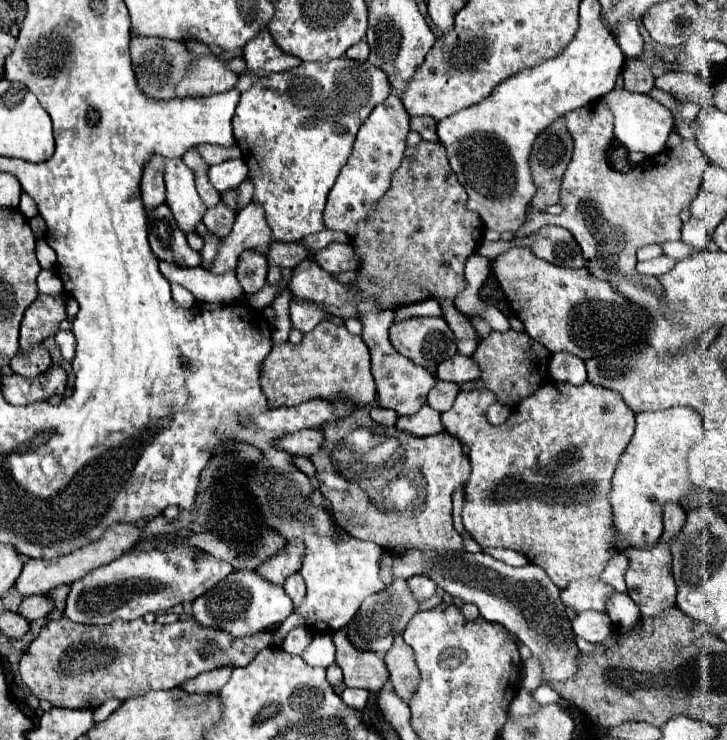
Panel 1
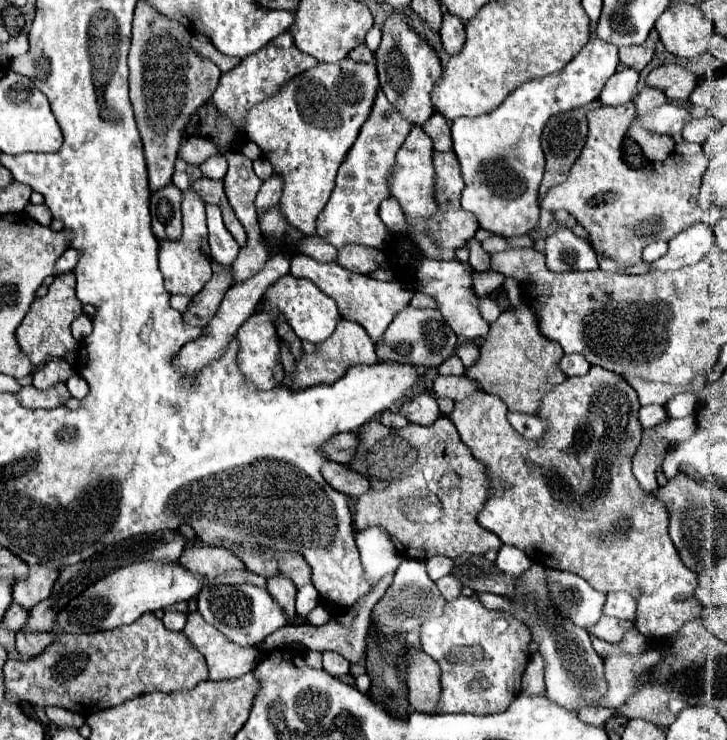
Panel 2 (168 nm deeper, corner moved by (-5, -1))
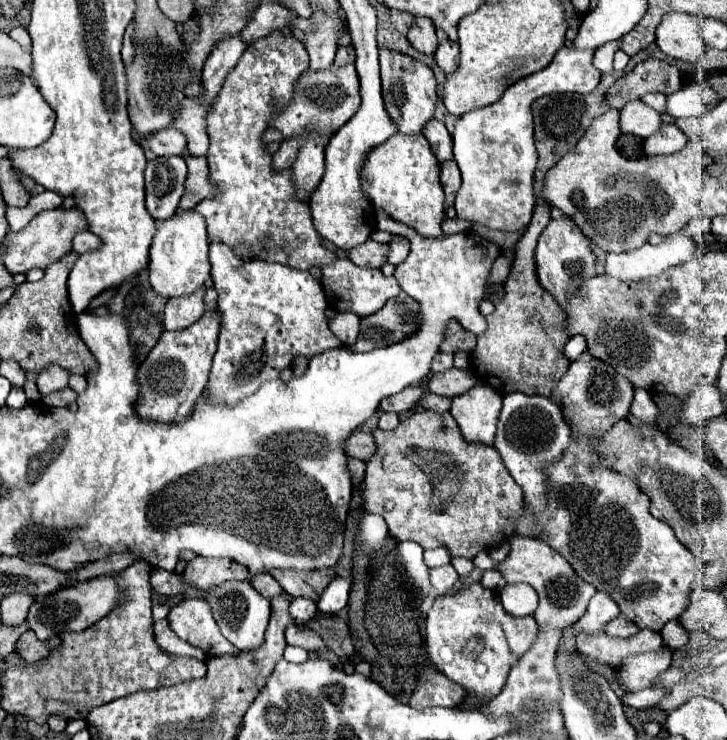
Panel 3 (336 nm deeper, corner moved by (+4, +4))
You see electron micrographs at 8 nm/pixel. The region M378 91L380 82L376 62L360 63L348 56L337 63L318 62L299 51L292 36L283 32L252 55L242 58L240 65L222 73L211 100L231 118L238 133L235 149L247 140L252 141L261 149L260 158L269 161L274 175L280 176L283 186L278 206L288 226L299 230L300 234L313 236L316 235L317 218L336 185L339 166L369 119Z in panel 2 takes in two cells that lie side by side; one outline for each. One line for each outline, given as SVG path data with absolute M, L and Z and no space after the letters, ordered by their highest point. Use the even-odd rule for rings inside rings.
M283 32L252 55L242 58L240 65L235 66L227 73L222 73L211 100L223 114L231 118L235 132L238 133L235 149L239 149L241 143L247 141L243 132L246 112L257 103L261 103L267 97L271 97L271 95L280 91L281 86L286 81L290 81L294 75L299 75L299 73L311 69L311 67L317 65L317 62L311 55L299 51L292 36L288 32Z
M347 56L337 63L317 62L311 69L294 75L281 86L280 91L246 112L243 124L246 140L258 145L260 158L269 161L274 175L280 176L283 183L278 203L280 214L284 215L288 226L299 230L300 234L316 235L316 221L329 202L339 166L347 158L361 127L369 119L378 91L380 82L376 62L360 63Z

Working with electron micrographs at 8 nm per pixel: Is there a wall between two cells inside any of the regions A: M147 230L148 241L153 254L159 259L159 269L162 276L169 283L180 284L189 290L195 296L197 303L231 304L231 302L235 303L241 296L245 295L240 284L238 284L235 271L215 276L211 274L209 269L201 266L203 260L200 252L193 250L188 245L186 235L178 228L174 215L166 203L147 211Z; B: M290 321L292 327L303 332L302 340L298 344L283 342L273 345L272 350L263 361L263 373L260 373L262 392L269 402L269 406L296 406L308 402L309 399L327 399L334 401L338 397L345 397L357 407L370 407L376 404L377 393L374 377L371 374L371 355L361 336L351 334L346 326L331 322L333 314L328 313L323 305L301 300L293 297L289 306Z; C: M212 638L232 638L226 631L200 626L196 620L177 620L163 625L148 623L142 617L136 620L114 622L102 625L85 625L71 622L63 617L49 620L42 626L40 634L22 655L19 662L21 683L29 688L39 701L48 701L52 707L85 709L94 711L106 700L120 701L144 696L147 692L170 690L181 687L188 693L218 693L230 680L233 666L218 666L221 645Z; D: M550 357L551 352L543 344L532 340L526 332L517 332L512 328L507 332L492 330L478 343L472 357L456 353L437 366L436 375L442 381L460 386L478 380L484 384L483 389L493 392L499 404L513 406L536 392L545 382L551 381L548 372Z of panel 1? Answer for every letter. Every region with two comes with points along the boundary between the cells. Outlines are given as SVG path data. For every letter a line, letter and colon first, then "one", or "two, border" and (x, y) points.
A: two, border (159, 261), (172, 261), (179, 265), (200, 265)
B: two, border (329, 320), (323, 319), (311, 331), (303, 334)
C: two, border (215, 668), (199, 673), (185, 681), (181, 686)
D: two, border (472, 356), (480, 368), (480, 375), (475, 379)

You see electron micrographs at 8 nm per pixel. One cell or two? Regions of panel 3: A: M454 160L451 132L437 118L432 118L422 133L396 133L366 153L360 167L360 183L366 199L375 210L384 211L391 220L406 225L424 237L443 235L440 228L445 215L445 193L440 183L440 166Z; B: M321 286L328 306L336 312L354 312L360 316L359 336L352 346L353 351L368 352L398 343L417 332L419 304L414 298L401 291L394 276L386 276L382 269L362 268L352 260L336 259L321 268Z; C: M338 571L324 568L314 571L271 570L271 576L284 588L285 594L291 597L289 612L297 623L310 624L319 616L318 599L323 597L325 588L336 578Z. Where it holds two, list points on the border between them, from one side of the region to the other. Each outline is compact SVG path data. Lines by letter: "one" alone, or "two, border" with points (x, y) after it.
A: two, border (422, 133), (429, 144), (431, 152), (440, 163)
B: two, border (401, 291), (390, 297), (376, 311), (367, 316), (365, 315), (361, 319)
C: two, border (291, 598), (304, 596), (310, 597), (317, 602)

